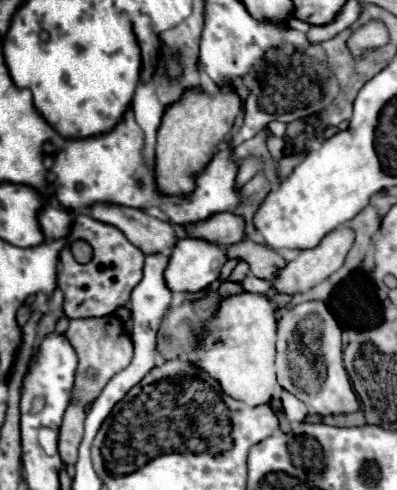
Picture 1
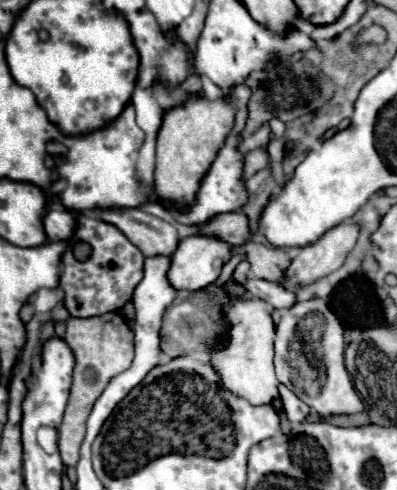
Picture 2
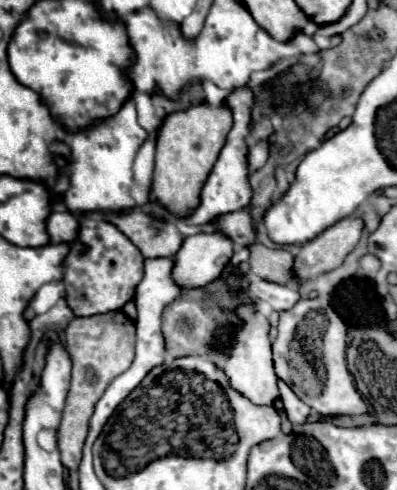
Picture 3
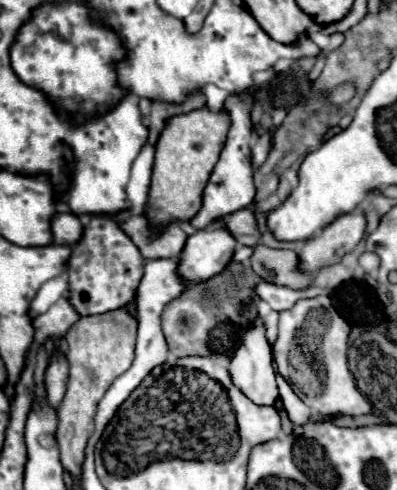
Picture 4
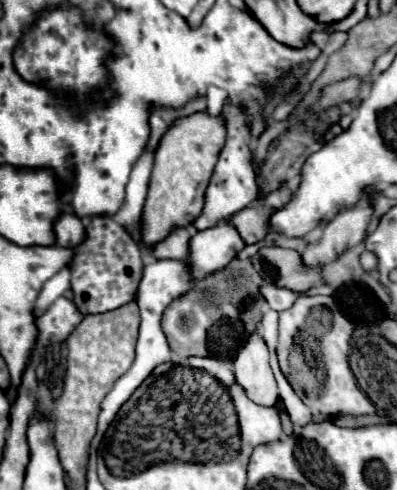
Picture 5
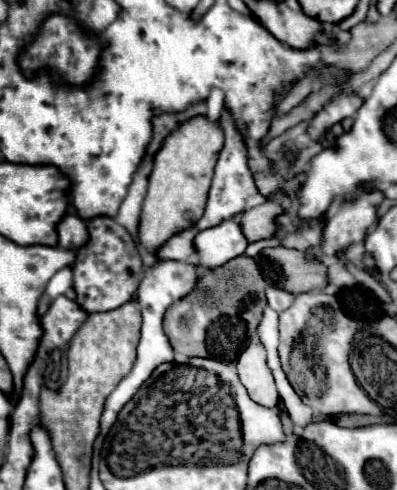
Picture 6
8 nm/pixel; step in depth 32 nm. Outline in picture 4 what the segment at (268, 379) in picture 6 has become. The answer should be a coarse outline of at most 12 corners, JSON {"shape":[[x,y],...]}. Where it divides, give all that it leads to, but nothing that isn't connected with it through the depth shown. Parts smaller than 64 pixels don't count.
{"shape":[[262,318],[244,330],[230,360],[232,384],[254,404],[278,398]]}

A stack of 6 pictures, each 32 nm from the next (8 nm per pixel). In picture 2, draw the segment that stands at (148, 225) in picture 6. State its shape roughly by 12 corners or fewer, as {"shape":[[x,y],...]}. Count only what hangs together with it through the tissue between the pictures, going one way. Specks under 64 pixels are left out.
{"shape":[[192,96],[164,114],[154,194],[190,204],[232,132],[236,102]]}

